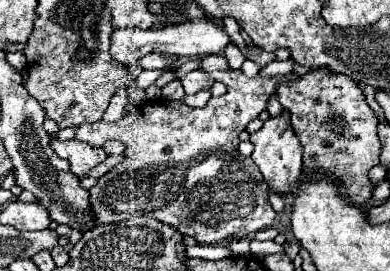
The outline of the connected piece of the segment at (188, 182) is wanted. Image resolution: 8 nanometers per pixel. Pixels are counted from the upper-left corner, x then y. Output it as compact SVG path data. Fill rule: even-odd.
M206 56L206 58L202 58L202 70L208 72L214 80L224 82L224 84L228 86L228 92L226 92L224 96L220 96L220 98L210 98L204 108L190 108L190 106L186 106L182 100L150 100L150 102L146 102L144 106L140 106L136 112L126 114L124 118L120 118L118 122L108 124L108 122L102 122L102 120L100 120L100 122L96 122L96 124L82 124L82 126L78 128L76 138L78 138L78 140L86 140L88 144L102 144L104 140L122 140L124 146L126 146L124 160L120 162L120 166L112 168L110 174L104 174L104 176L98 180L98 184L96 184L94 188L90 188L90 208L92 208L92 212L94 212L94 216L96 216L96 220L98 220L100 224L112 224L112 222L124 222L124 220L130 220L130 218L138 218L138 216L148 216L148 218L160 220L162 224L170 224L172 228L178 228L178 232L182 232L184 236L192 236L198 244L216 244L216 242L228 240L228 238L232 238L232 236L236 236L236 234L250 238L250 236L254 236L258 230L262 230L262 228L266 228L266 226L272 224L276 212L272 210L272 206L270 206L270 202L268 202L268 184L264 182L264 178L262 178L262 174L258 172L258 168L254 168L252 160L240 156L240 152L238 152L238 142L240 142L240 140L238 140L238 134L246 128L246 124L248 124L250 120L258 118L258 114L266 108L266 102L268 102L270 94L276 92L276 88L278 88L280 82L284 82L284 80L296 80L298 76L286 74L286 76L274 76L274 78L262 78L262 76L248 78L248 76L242 74L242 70L230 70L224 56Z

